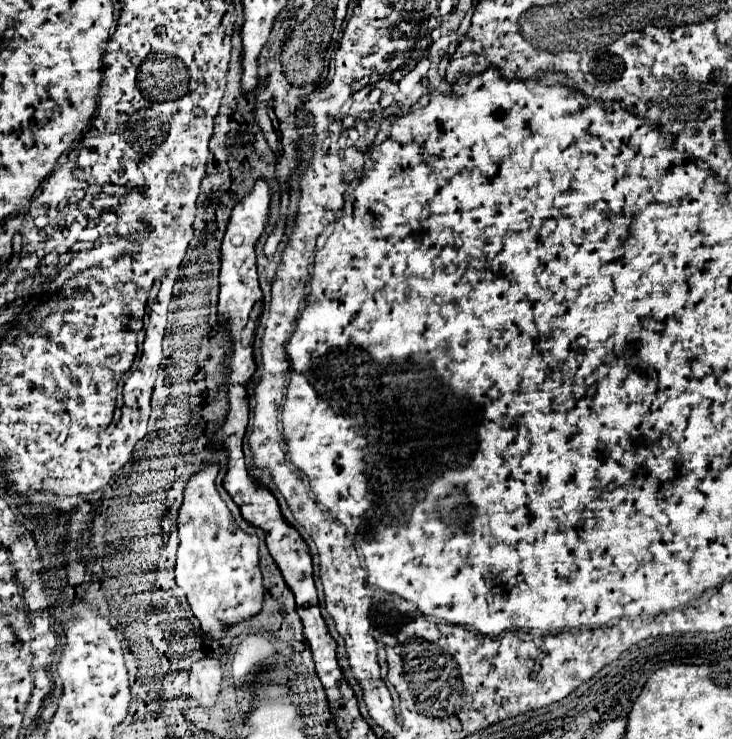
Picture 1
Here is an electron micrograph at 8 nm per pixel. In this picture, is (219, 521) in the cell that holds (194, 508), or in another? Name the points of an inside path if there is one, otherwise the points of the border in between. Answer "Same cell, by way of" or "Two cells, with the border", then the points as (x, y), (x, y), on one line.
Same cell, by way of (208, 511)

